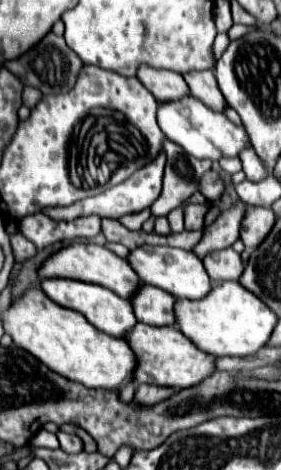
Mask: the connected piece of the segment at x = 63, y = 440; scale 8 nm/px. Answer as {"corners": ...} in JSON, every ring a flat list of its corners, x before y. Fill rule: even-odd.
{"corners":[[62,430,56,432,58,440,60,440,60,448,64,452,70,452,70,454,76,454,76,452,82,452,82,440,76,436,76,434,66,434]]}

